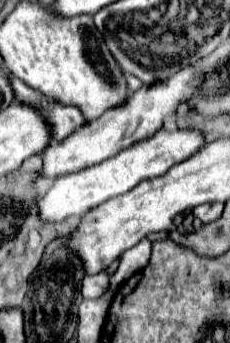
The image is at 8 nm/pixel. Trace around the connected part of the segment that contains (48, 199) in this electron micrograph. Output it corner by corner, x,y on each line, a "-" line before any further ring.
192,127
176,129
176,131
160,129
152,137
142,139
140,143
134,143
132,147
120,151
118,155
98,165
60,177
52,185
52,189
38,199
40,217
42,221
64,221
66,217
72,217
72,215
82,217
86,211
98,207
100,203
132,191
140,181
164,175
172,165
192,157
202,145
204,145
204,133
198,129
192,129

